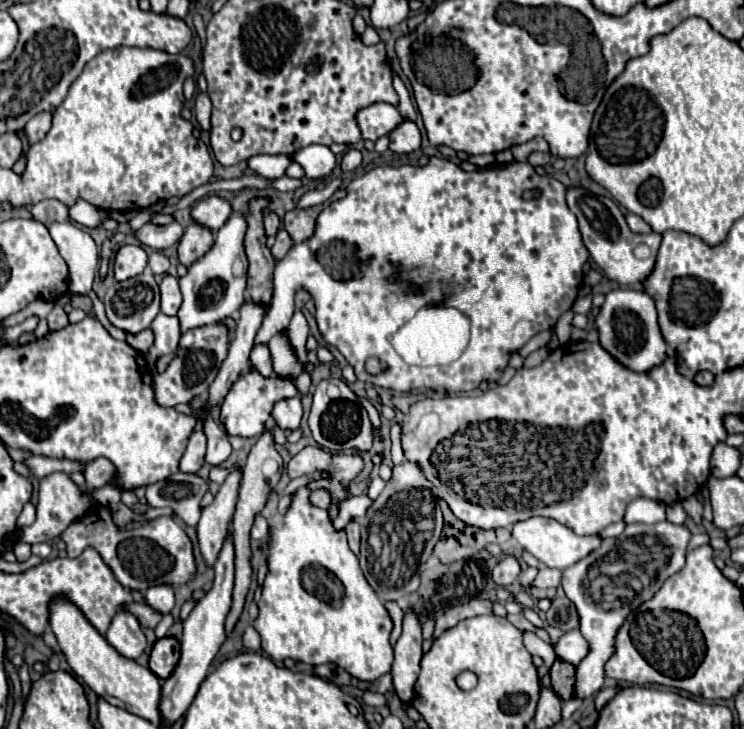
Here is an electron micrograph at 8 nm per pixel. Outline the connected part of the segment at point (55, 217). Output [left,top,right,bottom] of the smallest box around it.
[31,199,67,225]

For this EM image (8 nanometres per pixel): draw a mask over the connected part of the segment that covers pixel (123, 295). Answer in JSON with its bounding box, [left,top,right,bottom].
[103,269,159,333]

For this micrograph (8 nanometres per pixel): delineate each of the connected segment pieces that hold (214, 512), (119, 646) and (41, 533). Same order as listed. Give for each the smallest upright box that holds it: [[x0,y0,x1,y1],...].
[[197,469,241,565],[105,611,147,659],[19,473,89,543]]

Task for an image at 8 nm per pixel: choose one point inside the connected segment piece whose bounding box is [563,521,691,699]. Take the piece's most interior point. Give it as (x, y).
(604, 595)

